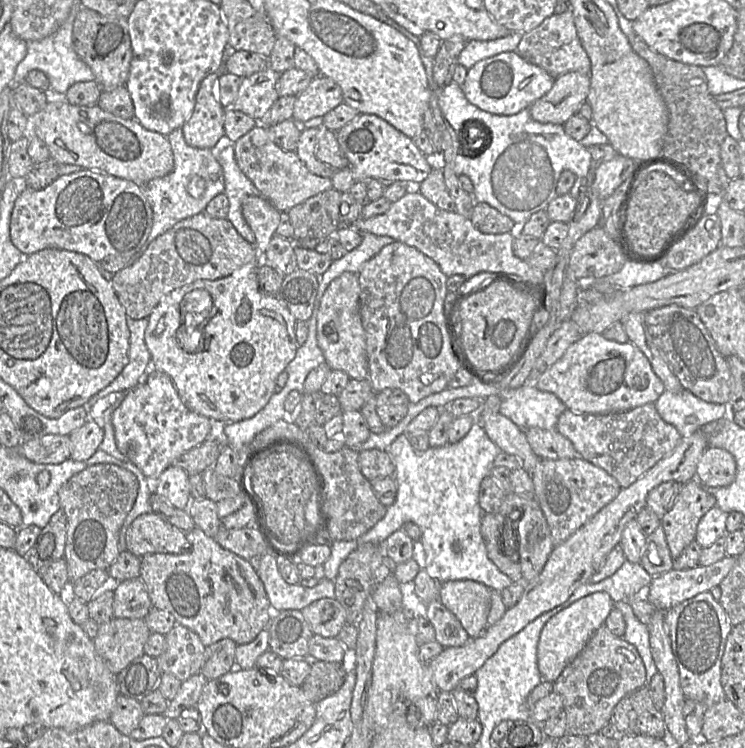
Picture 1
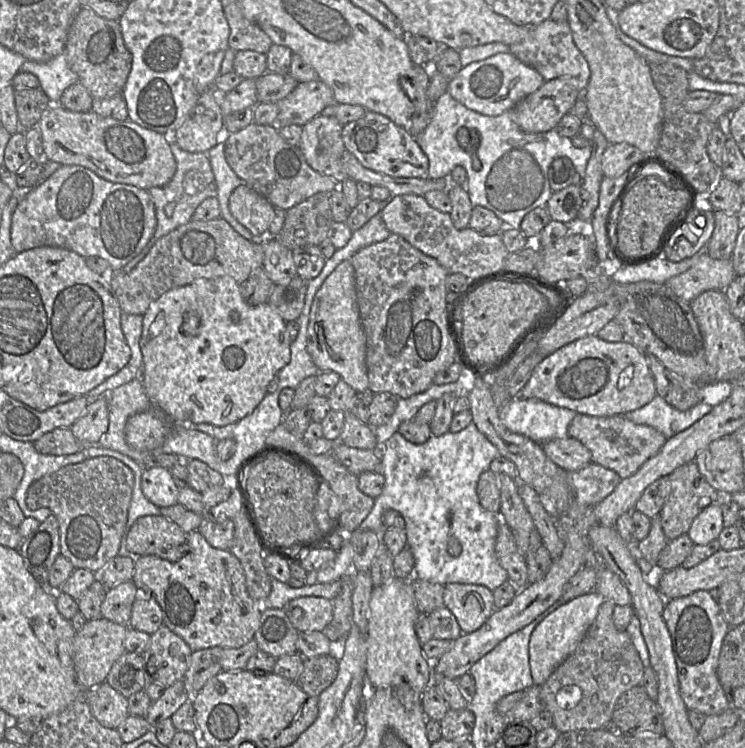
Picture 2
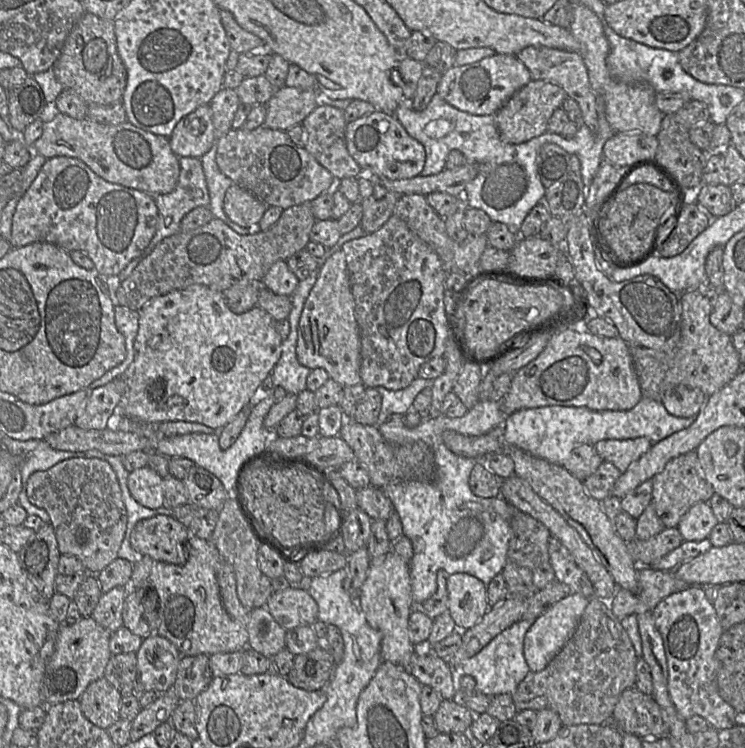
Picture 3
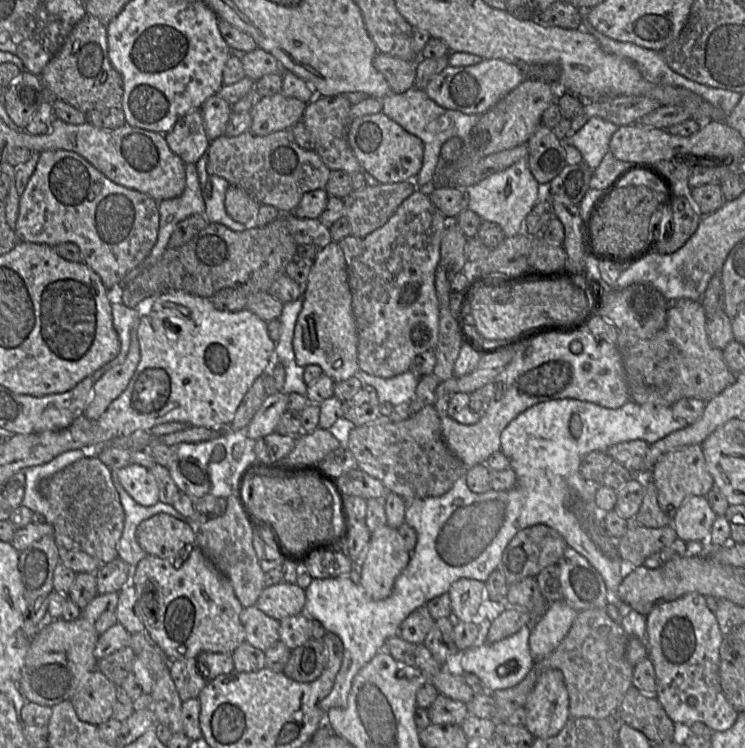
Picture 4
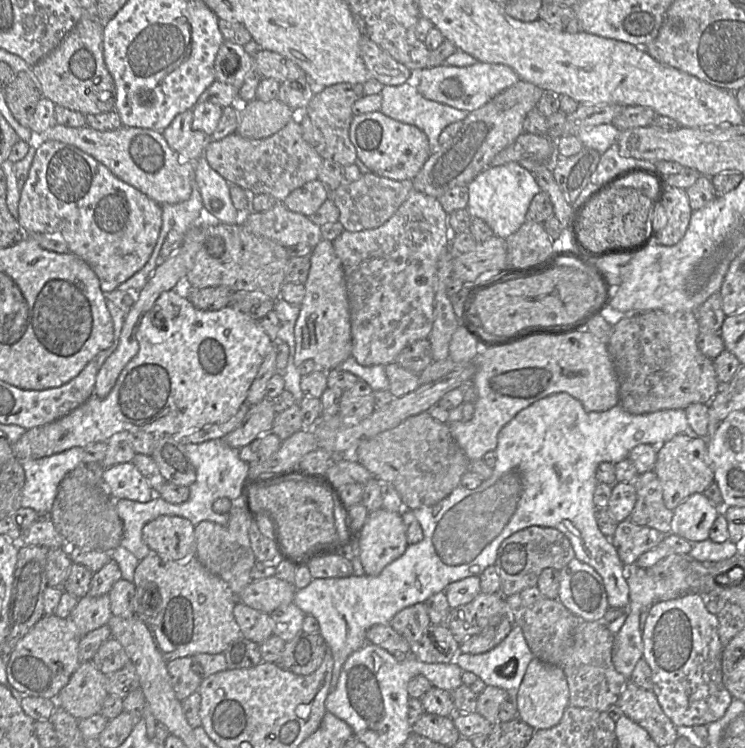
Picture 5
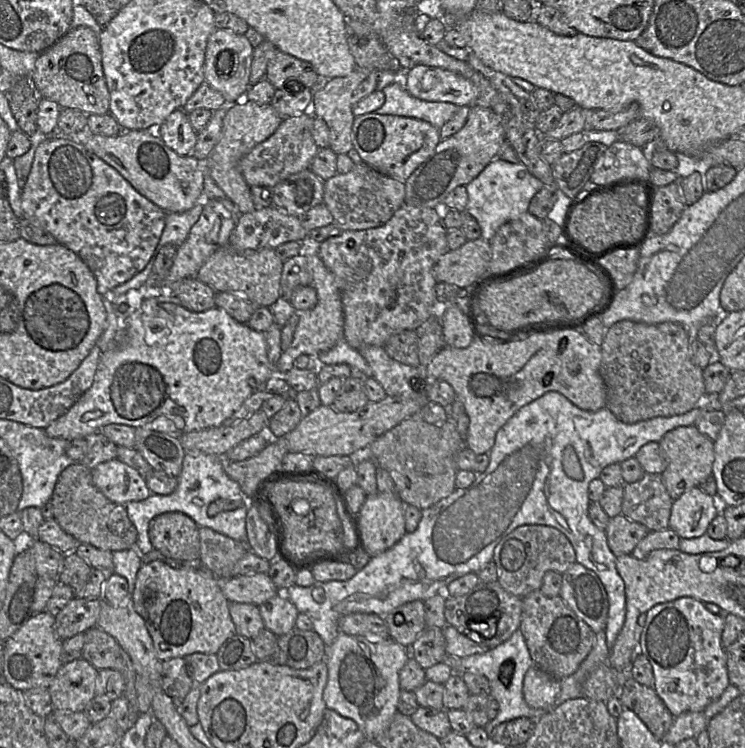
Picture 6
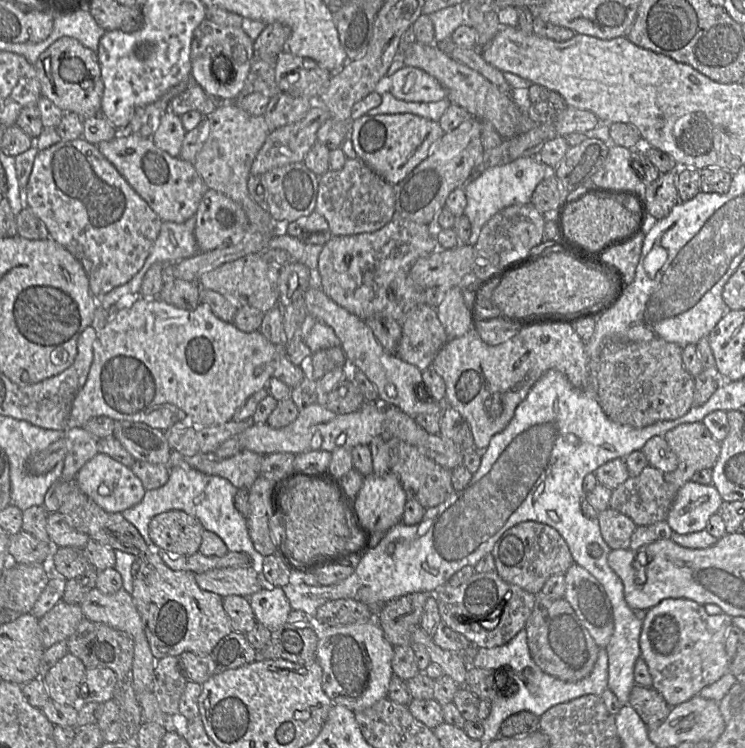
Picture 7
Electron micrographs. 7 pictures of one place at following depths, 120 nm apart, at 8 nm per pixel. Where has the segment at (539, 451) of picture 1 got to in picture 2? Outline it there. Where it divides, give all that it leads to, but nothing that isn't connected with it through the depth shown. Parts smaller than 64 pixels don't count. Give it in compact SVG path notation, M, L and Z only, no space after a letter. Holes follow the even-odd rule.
M575 438L554 439L541 445L547 457L567 472L580 470L592 462L590 451Z

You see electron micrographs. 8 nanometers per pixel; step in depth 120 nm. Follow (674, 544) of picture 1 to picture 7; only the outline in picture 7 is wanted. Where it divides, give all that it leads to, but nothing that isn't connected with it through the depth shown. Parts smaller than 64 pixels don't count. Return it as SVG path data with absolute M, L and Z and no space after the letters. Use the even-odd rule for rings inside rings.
M702 422L680 424L666 432L663 437L678 458L677 468L673 472L665 473L665 481L677 488L690 481L697 471L712 469L720 454L720 442L712 437Z

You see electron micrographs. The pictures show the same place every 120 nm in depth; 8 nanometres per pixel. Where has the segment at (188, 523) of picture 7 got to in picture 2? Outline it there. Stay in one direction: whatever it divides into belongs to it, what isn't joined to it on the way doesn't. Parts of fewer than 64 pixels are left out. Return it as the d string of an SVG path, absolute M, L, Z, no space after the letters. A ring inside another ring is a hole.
M162 515L138 518L127 535L127 547L132 557L158 556L177 562L189 552L187 533Z

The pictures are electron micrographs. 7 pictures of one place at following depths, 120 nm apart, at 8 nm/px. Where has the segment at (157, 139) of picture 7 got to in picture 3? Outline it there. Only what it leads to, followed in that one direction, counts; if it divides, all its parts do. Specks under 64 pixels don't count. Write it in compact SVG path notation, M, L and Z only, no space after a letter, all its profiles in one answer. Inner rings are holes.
M209 104L201 105L183 117L169 136L170 147L178 157L201 158L215 141Z

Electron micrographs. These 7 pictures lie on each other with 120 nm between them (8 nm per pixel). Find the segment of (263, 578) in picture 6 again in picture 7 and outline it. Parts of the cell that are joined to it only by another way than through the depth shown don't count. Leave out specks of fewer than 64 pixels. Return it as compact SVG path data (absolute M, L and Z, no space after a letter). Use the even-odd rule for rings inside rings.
M258 564L250 567L227 567L195 574L196 582L203 590L221 597L239 595L249 597L264 587Z

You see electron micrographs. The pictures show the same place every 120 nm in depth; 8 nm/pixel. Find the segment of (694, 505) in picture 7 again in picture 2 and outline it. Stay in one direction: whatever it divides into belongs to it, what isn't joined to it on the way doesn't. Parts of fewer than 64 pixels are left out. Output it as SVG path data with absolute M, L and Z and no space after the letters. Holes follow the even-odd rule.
M720 502L704 508L693 520L687 535L695 545L707 545L718 539L723 529L723 516Z

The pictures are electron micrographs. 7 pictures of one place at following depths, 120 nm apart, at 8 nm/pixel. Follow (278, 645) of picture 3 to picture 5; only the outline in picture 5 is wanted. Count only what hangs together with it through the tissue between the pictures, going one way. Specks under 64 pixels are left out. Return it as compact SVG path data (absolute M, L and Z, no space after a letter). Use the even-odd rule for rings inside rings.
M237 602L233 614L240 627L241 636L257 644L263 643L273 635L273 622L270 614L257 611Z

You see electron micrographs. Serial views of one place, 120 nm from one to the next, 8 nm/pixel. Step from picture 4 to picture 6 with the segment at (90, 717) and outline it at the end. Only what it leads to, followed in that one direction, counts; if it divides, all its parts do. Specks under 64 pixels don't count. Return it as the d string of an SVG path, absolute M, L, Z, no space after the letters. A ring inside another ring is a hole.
M84 658L63 664L49 688L54 710L85 712L96 697L98 671Z

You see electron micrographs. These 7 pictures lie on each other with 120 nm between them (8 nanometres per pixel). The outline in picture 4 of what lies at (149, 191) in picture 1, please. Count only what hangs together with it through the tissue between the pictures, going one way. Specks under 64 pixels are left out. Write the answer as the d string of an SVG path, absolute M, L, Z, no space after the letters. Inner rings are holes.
M185 164L186 186L183 193L175 198L159 201L159 231L157 241L150 254L128 274L119 285L126 286L144 269L154 264L169 247L169 239L176 225L193 214L204 214L205 202L202 196L195 164Z

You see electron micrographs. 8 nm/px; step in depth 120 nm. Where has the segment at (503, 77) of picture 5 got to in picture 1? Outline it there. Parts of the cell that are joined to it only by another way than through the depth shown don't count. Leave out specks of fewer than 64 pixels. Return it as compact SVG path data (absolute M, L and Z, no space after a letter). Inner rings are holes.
M517 51L503 52L474 64L461 86L467 100L478 108L497 115L514 115L545 95L555 78L525 60Z

